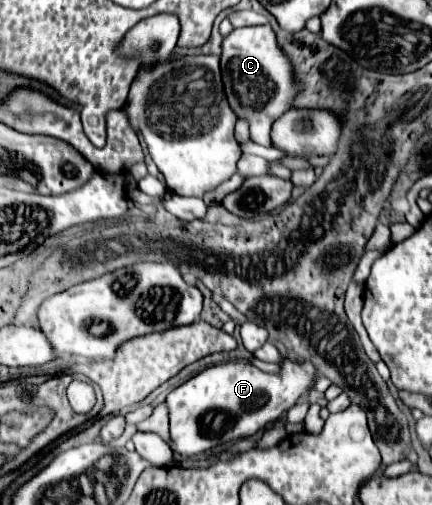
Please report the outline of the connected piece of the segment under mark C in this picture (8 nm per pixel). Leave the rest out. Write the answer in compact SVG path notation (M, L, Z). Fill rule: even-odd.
M271 25L233 29L233 33L223 39L221 71L229 105L239 119L249 121L251 139L269 147L273 121L291 107L291 101L297 95L297 83L293 81L291 73L293 69L287 65L287 57L277 47Z

